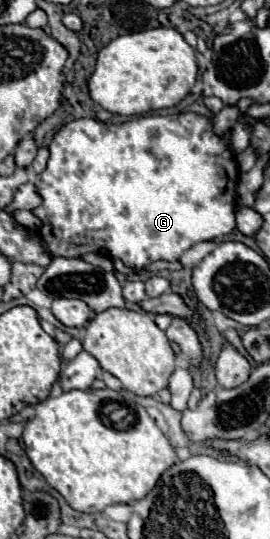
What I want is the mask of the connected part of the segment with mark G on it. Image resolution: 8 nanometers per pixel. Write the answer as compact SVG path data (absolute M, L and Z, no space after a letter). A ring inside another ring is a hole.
M172 114L172 116L142 116L124 124L104 124L92 118L80 118L70 124L66 124L56 138L50 144L50 160L48 166L42 174L38 174L36 188L38 194L42 196L42 206L32 210L40 220L40 236L48 244L48 250L52 256L66 256L66 258L80 258L86 252L104 252L110 258L122 260L126 266L148 266L156 260L166 260L166 262L176 262L182 252L186 252L190 246L206 240L220 240L222 236L230 234L236 227L235 222L235 198L236 198L236 180L238 180L238 168L230 150L230 140L228 138L218 138L212 130L212 122L200 114ZM156 128L158 134L156 138L150 136L150 130Z

